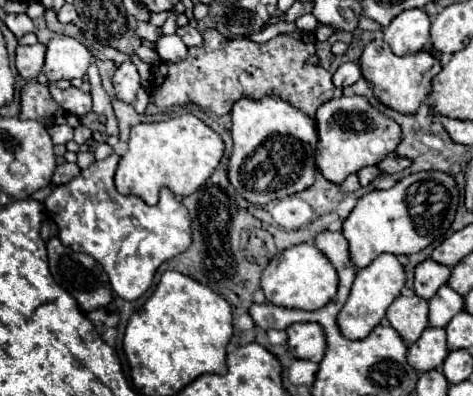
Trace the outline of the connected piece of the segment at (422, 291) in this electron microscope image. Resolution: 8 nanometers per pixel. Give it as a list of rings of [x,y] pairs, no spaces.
[[[425,260],[415,268],[415,282],[413,290],[419,298],[429,300],[451,276],[451,270],[447,266],[441,266],[433,260]]]

